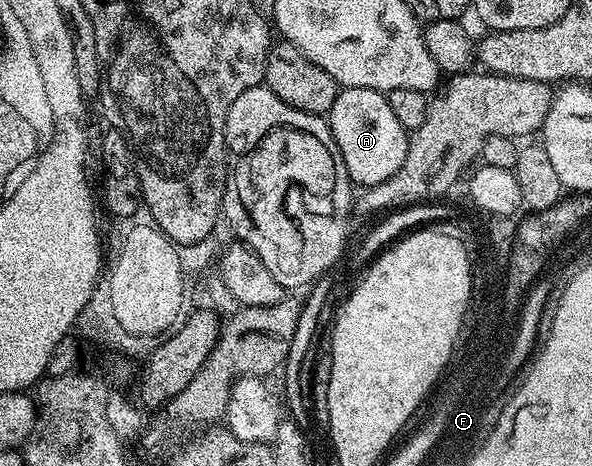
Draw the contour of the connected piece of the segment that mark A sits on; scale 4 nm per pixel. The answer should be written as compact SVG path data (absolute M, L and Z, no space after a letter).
M352 86L340 89L331 105L329 121L333 140L337 140L337 148L341 148L345 160L347 177L356 187L381 184L405 164L409 132L397 121L393 108L389 108L384 91Z

